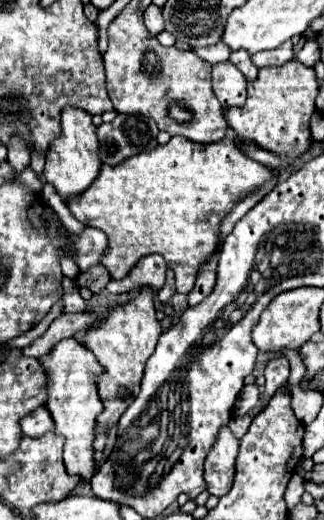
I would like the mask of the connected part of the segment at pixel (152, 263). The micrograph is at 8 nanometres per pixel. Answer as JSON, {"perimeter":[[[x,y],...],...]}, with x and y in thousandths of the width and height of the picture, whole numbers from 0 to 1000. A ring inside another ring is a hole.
{"perimeter":[[[454,490],[423,502],[423,510],[392,525],[392,533],[367,540],[336,540],[330,560],[349,567],[398,563],[435,552],[491,560],[509,548],[509,521],[515,521],[515,510],[497,490]]]}

